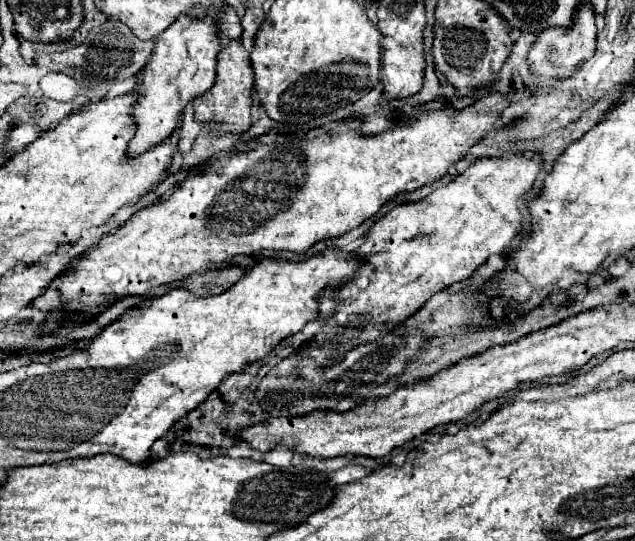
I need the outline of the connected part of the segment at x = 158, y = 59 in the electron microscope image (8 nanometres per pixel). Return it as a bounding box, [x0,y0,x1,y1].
[126,18,222,158]

